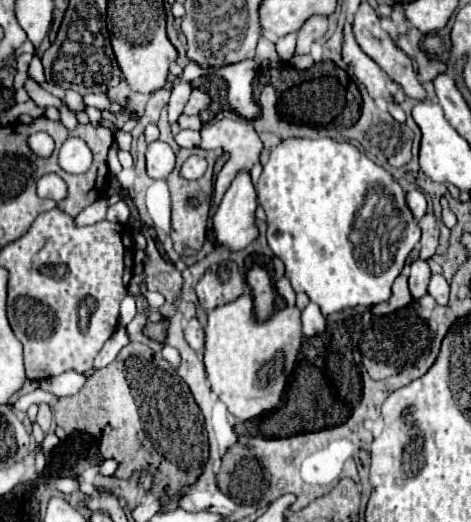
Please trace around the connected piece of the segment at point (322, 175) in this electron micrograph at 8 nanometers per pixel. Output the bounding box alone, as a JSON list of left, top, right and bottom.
[256,138,422,316]

